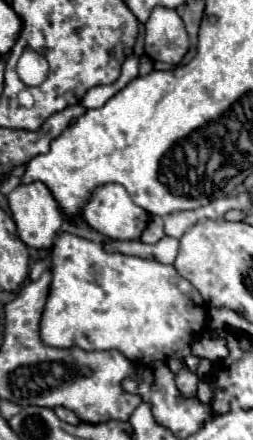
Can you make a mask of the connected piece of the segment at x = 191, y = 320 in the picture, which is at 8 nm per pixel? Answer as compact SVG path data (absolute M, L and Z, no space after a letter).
M59 234L53 244L53 280L49 286L49 298L41 318L41 338L55 348L79 346L83 350L119 350L137 364L151 364L157 360L167 362L179 350L203 336L207 328L207 312L203 304L191 294L199 294L197 288L179 276L173 266L139 256L109 254L101 242L91 242L75 234Z

